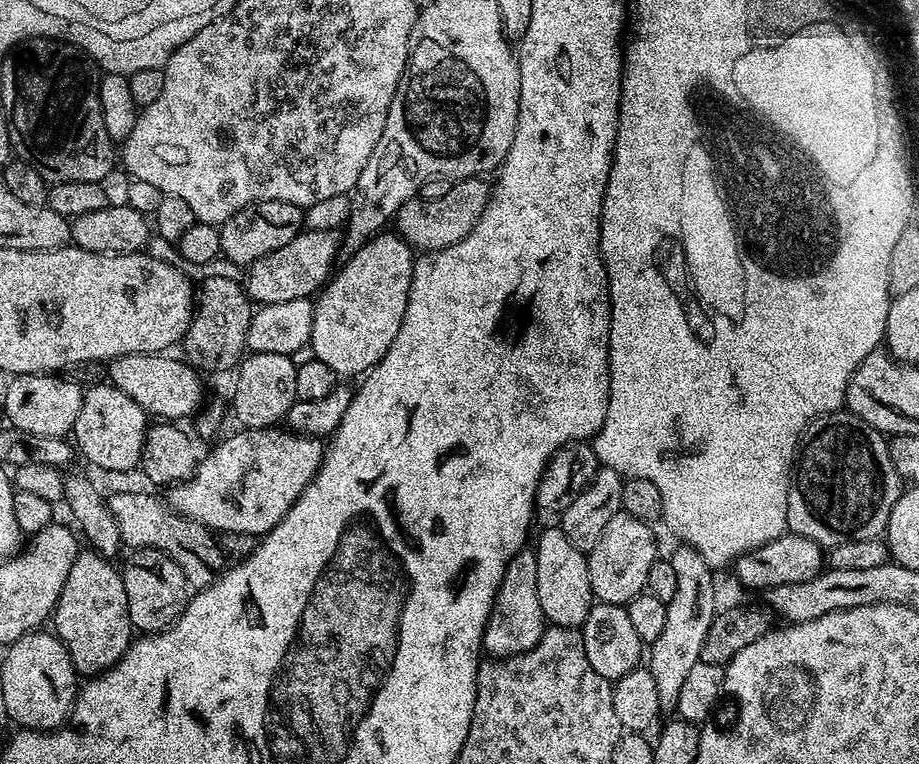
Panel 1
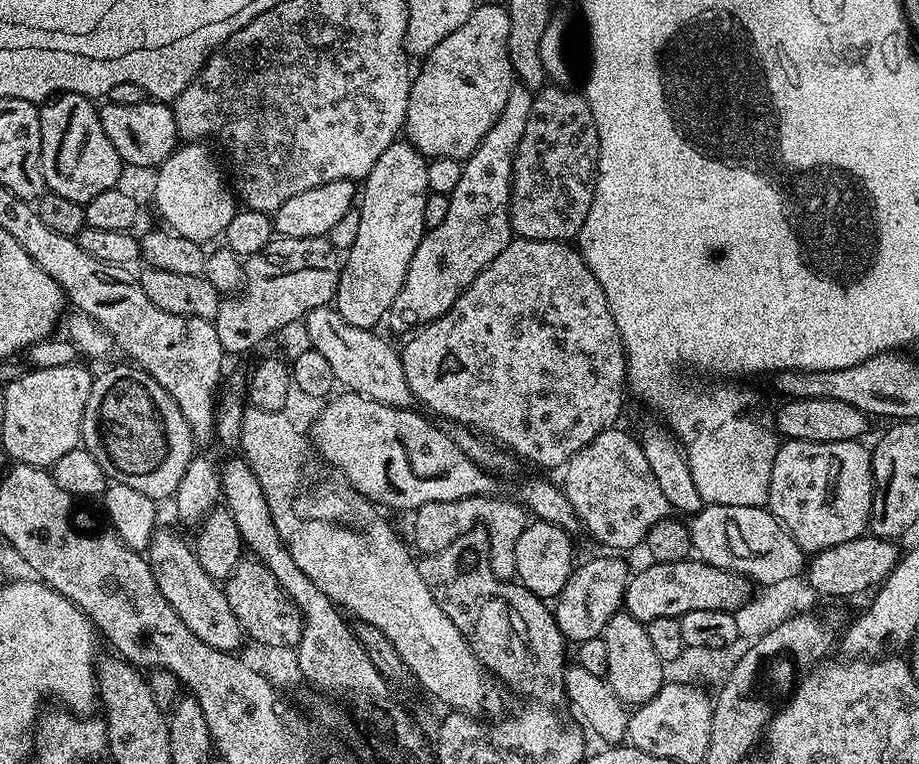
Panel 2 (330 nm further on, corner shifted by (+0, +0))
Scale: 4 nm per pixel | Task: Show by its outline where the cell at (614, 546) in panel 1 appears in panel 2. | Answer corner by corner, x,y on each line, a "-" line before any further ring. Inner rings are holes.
604,554
588,560
584,565
573,567
572,576
566,582
559,596
554,601
554,615
556,625
565,641
573,645
586,642
586,638
602,636
604,627
610,618
621,611
624,595
628,589
630,571
624,560
619,560
619,555

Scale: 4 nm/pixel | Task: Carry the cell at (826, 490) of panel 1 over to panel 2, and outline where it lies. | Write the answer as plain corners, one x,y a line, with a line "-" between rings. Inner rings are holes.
785,439
777,447
772,463
766,507
805,553
815,554
824,548
838,546
838,542
850,542
869,531
872,490
872,454
869,445
864,445
864,442
843,440
815,444
809,440

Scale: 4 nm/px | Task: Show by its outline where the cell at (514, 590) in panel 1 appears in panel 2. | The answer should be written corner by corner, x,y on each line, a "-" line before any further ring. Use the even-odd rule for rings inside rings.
495,495
491,496
471,496
470,498
458,498
454,502
426,502
426,506
418,506
414,509
412,520
412,536
416,539
414,548
417,553
431,554
446,550
454,538
464,536
468,531
477,526
483,526
488,532
488,541
490,542
490,566
499,580
511,581
516,574
518,561
514,558
514,550
518,547
518,537
521,536
522,530
530,522
530,516
527,511
515,499
496,500

